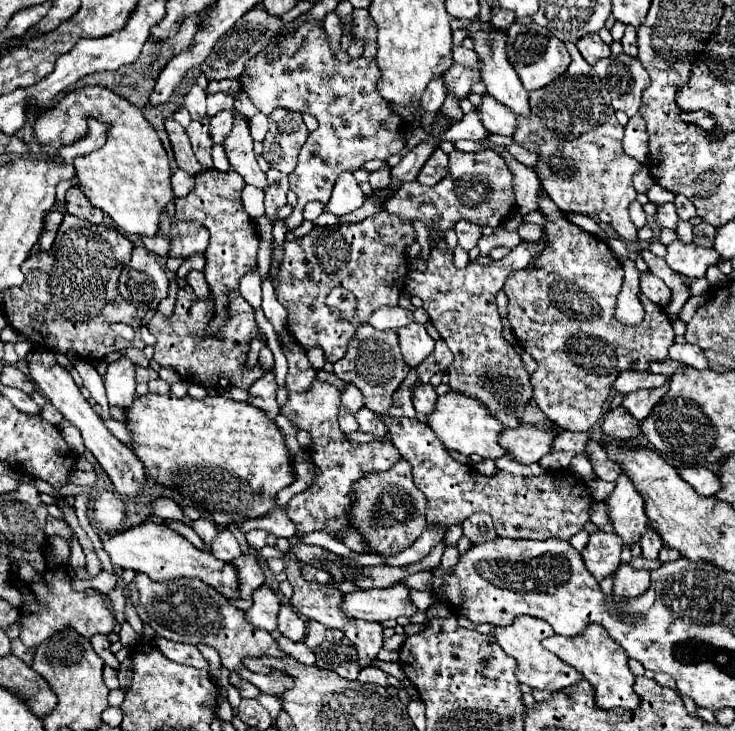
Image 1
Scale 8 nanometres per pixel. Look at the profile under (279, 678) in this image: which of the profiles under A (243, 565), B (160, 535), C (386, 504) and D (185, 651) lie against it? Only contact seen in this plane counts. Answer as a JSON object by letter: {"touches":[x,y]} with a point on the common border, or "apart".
{"A":{"touches":[235,606]},"B":{"touches":[184,579]},"C":"apart","D":{"touches":[176,641]}}

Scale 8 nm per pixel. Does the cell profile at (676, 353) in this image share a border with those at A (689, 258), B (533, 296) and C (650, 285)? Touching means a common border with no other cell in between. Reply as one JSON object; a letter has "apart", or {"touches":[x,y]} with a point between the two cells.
{"A":"apart","B":{"touches":[668,349]},"C":"apart"}

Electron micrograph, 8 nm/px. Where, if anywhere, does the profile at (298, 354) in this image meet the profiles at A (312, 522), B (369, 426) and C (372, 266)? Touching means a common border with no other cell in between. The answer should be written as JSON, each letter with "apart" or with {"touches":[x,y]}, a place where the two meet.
{"A":{"touches":[303,392]},"B":"apart","C":{"touches":[300,345]}}

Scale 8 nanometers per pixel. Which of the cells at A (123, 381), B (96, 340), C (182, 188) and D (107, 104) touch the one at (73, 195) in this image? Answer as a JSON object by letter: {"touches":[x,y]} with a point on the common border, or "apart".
{"A":"apart","B":{"touches":[86,220]},"C":"apart","D":{"touches":[90,201]}}

